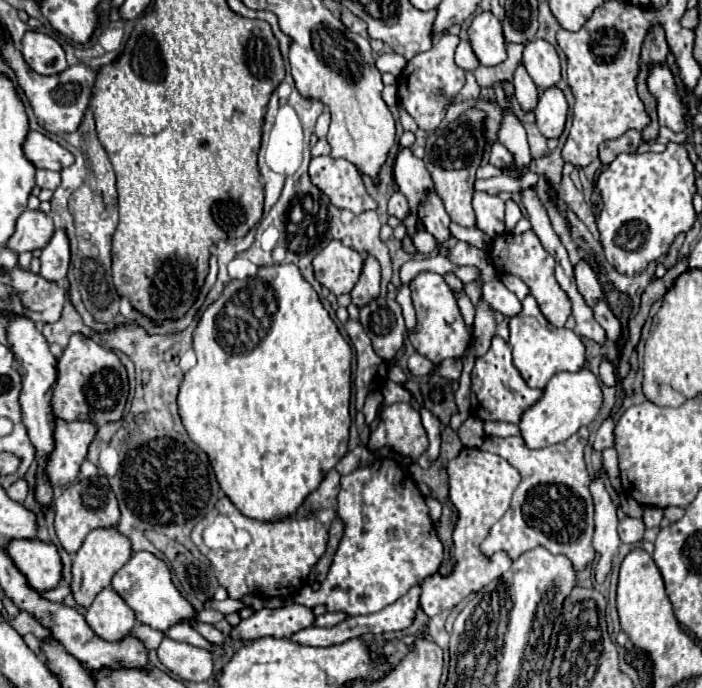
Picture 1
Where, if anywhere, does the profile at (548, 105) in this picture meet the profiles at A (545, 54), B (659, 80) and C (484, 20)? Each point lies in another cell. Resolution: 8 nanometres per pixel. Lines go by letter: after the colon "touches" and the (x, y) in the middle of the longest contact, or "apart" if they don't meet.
A: touches (547, 88)
B: apart
C: apart

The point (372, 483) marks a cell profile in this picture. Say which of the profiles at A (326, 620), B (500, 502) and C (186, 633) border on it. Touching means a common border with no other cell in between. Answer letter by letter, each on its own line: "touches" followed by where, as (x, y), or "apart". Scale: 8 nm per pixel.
A: touches (338, 612)
B: touches (427, 577)
C: apart

